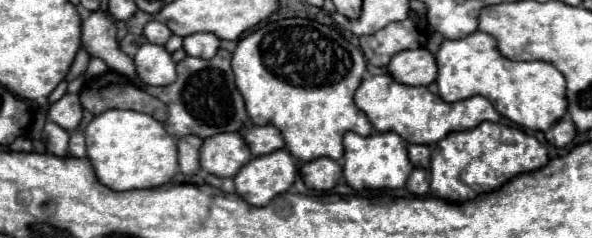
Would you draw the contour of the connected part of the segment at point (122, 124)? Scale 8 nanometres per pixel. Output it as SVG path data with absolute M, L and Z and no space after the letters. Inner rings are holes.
M105 110L95 116L87 130L87 158L91 160L101 184L111 190L139 190L155 188L171 182L177 170L177 140L171 138L165 126L149 114L135 110Z

